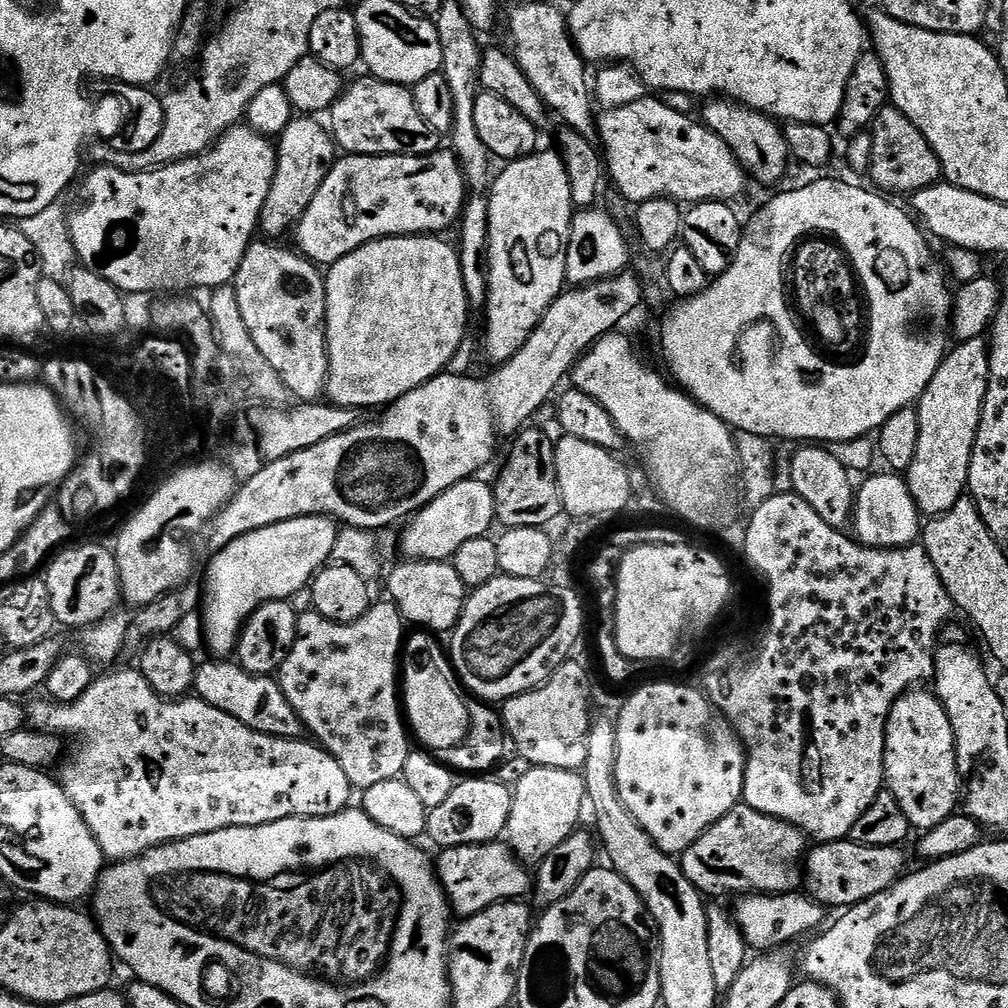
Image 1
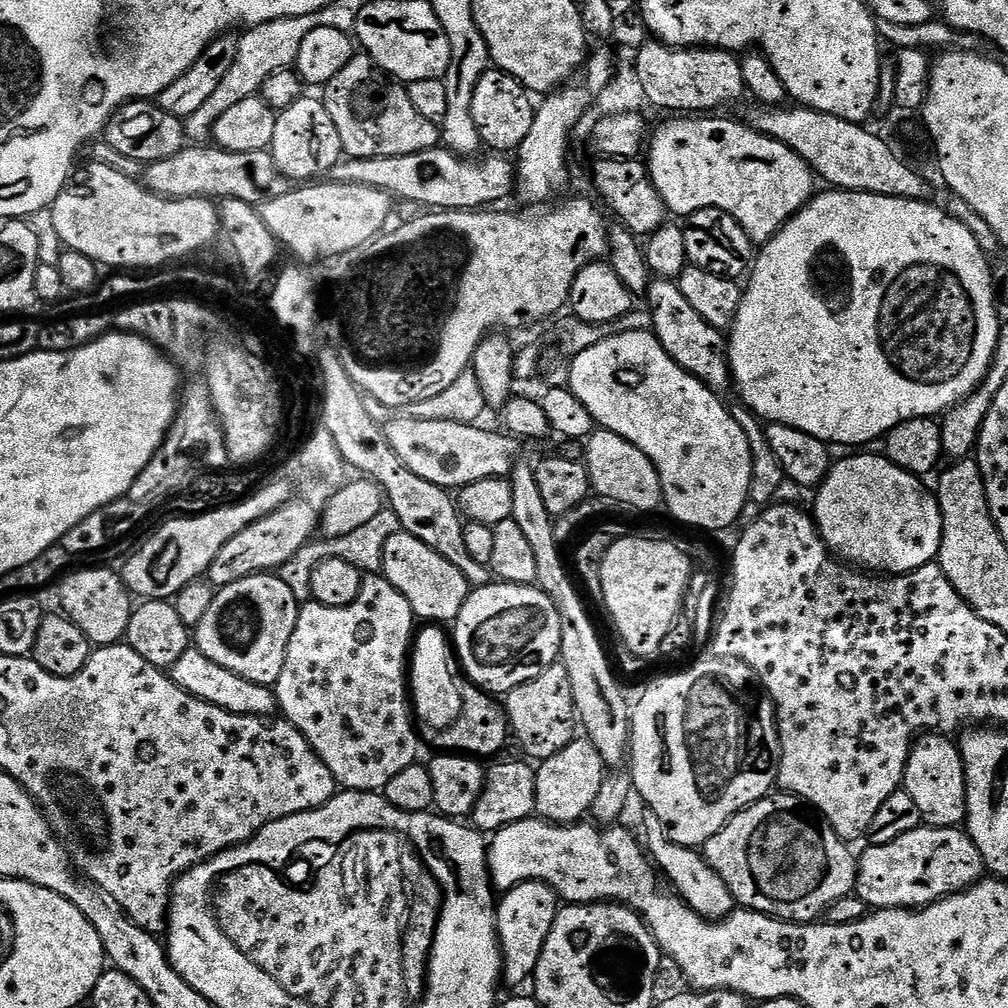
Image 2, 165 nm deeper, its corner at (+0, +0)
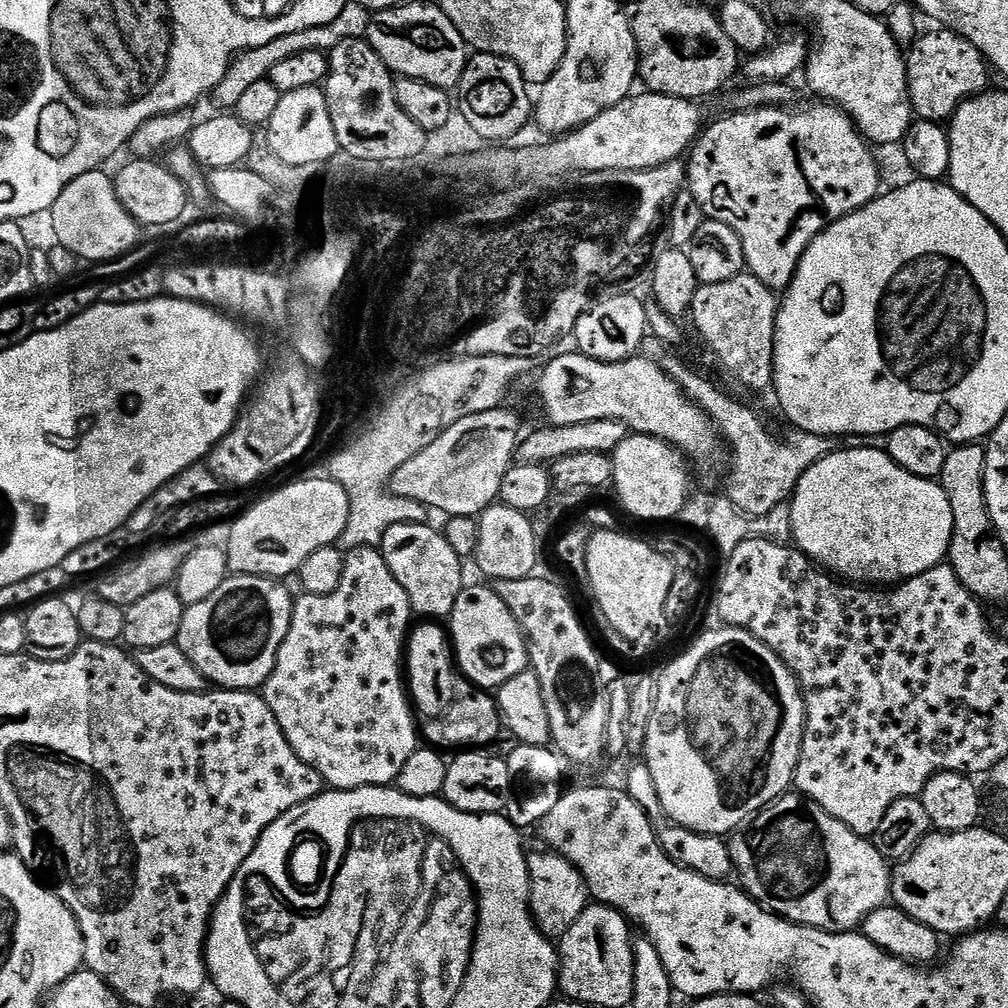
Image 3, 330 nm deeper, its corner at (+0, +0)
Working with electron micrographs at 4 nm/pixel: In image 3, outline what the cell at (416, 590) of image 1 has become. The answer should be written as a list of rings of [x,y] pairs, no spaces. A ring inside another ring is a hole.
[[[396,524],[390,526],[382,538],[379,549],[386,558],[386,566],[390,566],[390,574],[406,590],[412,603],[412,611],[420,618],[451,617],[454,602],[458,602],[458,594],[466,586],[462,558],[454,554],[450,542],[446,542],[443,531],[439,527],[432,528],[427,524]]]

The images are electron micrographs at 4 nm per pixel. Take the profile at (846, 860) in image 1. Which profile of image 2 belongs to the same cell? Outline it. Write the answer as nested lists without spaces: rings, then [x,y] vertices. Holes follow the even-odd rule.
[[[921,826],[902,834],[902,838],[894,838],[894,842],[872,844],[864,853],[859,853],[856,865],[855,895],[860,897],[869,909],[882,908],[925,908],[955,892],[962,892],[975,884],[985,875],[986,869],[978,846],[968,836],[967,831],[955,828],[934,828]]]

